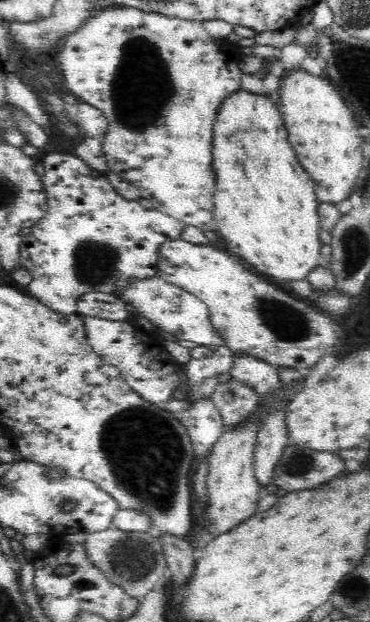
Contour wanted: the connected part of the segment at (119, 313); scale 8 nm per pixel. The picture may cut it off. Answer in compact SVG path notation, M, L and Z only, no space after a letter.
M90 291L77 300L77 313L111 321L126 320L130 316L126 303L114 293Z

